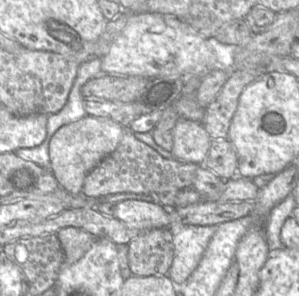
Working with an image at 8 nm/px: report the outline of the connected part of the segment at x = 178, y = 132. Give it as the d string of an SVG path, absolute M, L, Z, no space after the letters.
M178 119L171 134L173 137L171 154L176 159L196 164L203 163L212 139L201 123Z

